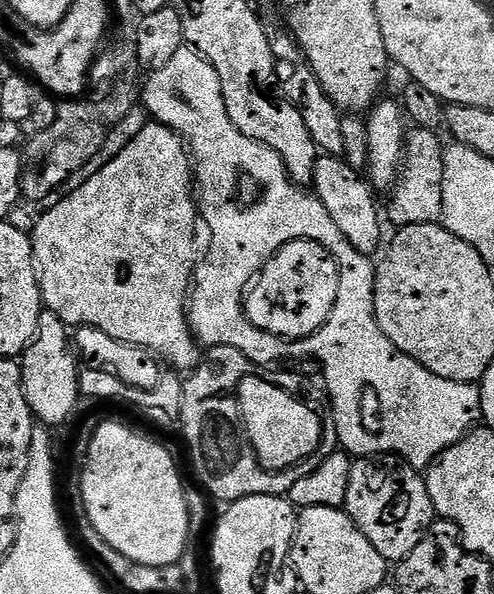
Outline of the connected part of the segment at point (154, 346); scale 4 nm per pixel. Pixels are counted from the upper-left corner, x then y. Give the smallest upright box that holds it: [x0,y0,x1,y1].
[30,122,201,374]

